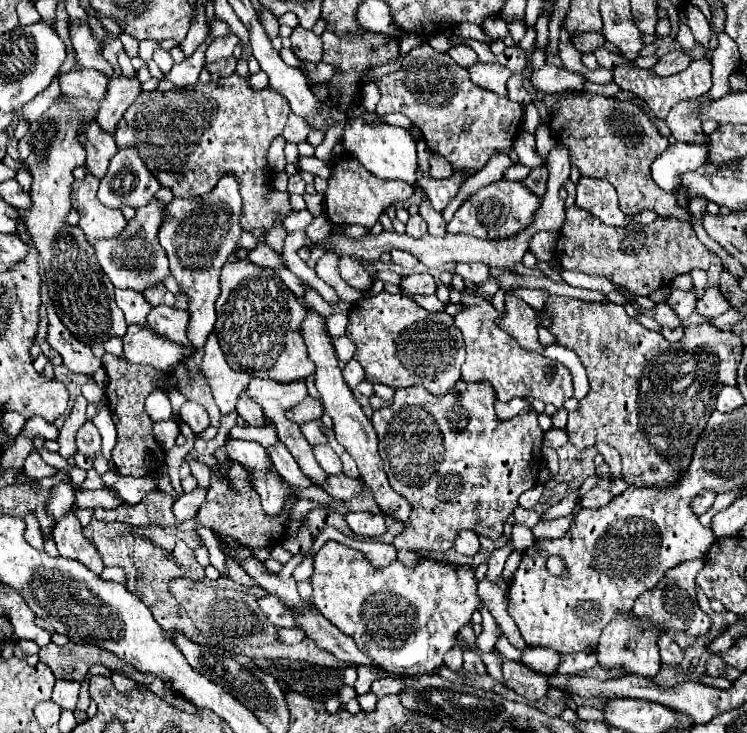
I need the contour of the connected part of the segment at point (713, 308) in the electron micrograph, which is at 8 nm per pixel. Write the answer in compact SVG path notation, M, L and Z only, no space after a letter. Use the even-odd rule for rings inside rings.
M717 286L705 288L703 298L699 298L699 302L697 302L697 312L703 314L703 316L707 316L707 320L711 320L711 318L727 312L729 308L731 308L729 302L723 298L723 294L721 294L721 290Z

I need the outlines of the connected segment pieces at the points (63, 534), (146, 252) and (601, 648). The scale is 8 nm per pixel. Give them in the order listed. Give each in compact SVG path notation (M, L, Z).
M73 512L67 518L63 518L59 524L55 524L53 538L55 538L55 544L57 544L61 556L83 562L95 574L103 572L103 568L105 568L103 558L101 558L99 550L91 544L91 540L87 536L83 536L83 526L79 524L79 520L75 518Z
M151 200L147 206L137 208L137 214L133 220L129 220L127 230L119 234L119 238L95 242L95 254L103 268L103 272L109 276L115 288L131 288L135 292L143 292L147 286L155 286L155 282L163 282L163 278L169 274L167 256L163 254L163 248L157 242L157 228L163 220L165 204L159 200Z
M633 610L631 612L617 612L611 624L603 630L599 638L599 646L595 650L595 656L601 664L601 668L623 668L637 676L655 676L659 672L661 660L657 650L657 640L665 634L661 626L653 626L651 622L639 620Z

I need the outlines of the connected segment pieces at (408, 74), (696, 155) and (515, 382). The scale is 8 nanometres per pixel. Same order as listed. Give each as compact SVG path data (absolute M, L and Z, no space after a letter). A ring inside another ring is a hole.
M429 44L413 48L403 58L401 70L379 78L377 84L381 92L377 114L405 114L421 128L429 150L451 162L453 172L479 172L489 156L497 152L507 154L515 134L521 128L521 104L511 102L509 98L499 98L497 94L475 86L467 70L455 66L447 52L437 52Z
M677 142L673 146L669 146L663 154L659 154L653 164L651 164L651 178L653 182L663 190L663 192L675 192L681 186L681 176L689 170L699 168L703 162L707 160L707 144L697 146L697 144L685 144L685 142Z
M457 274L453 276L451 284L455 290L461 292L461 304L465 306L465 310L461 310L455 316L455 324L463 332L465 350L467 350L467 360L461 368L461 378L471 380L471 382L489 380L497 390L497 400L501 402L523 396L523 398L537 398L537 400L543 400L545 404L553 404L561 408L563 402L573 396L569 368L563 366L561 362L547 360L539 354L523 350L515 338L511 338L509 334L497 328L495 320L501 318L503 314L499 314L487 300L469 296L465 292L463 280Z

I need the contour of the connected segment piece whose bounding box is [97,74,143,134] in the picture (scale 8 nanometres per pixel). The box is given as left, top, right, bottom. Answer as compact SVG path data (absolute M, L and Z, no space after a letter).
M121 74L117 78L111 78L107 86L107 98L103 100L103 106L97 112L99 126L113 134L119 118L125 114L125 110L131 106L131 102L135 102L135 98L141 92L143 90L137 76L127 78L125 74Z

